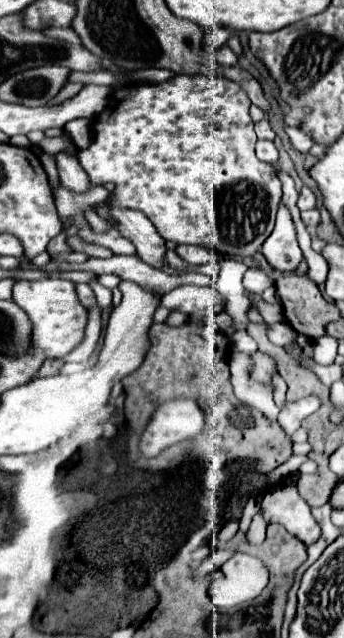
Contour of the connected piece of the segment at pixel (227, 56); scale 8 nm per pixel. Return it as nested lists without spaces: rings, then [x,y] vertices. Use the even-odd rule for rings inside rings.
[[[223,45],[223,47],[217,51],[217,61],[219,61],[221,65],[235,65],[237,59],[239,59],[239,57],[231,51],[229,45]]]

